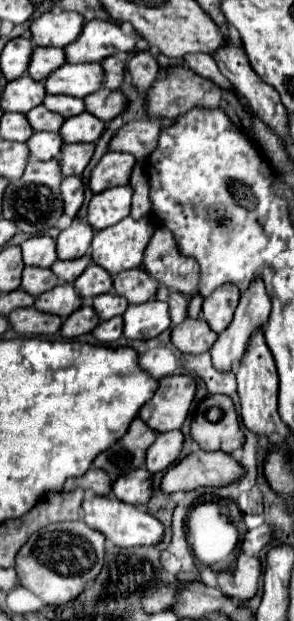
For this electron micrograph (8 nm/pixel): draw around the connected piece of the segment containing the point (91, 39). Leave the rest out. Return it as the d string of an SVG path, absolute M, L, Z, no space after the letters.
M89 20L83 24L77 40L67 44L65 60L67 62L97 62L103 56L111 56L117 52L131 52L139 42L139 34L129 34L125 38L121 26L109 20Z

